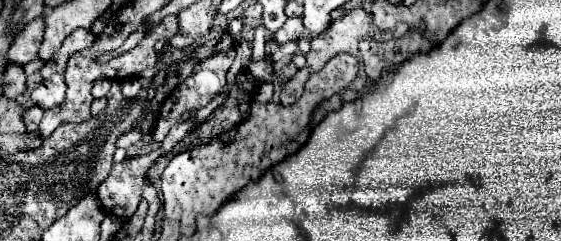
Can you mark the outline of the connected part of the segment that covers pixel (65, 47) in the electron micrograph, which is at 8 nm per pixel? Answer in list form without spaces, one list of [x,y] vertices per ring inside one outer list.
[[[73,31],[73,33],[63,41],[61,49],[53,55],[53,59],[51,59],[53,65],[45,65],[45,67],[41,69],[43,77],[49,77],[49,75],[53,75],[53,73],[63,73],[67,59],[69,59],[73,53],[91,47],[93,43],[95,43],[95,35],[93,35],[91,31]]]

